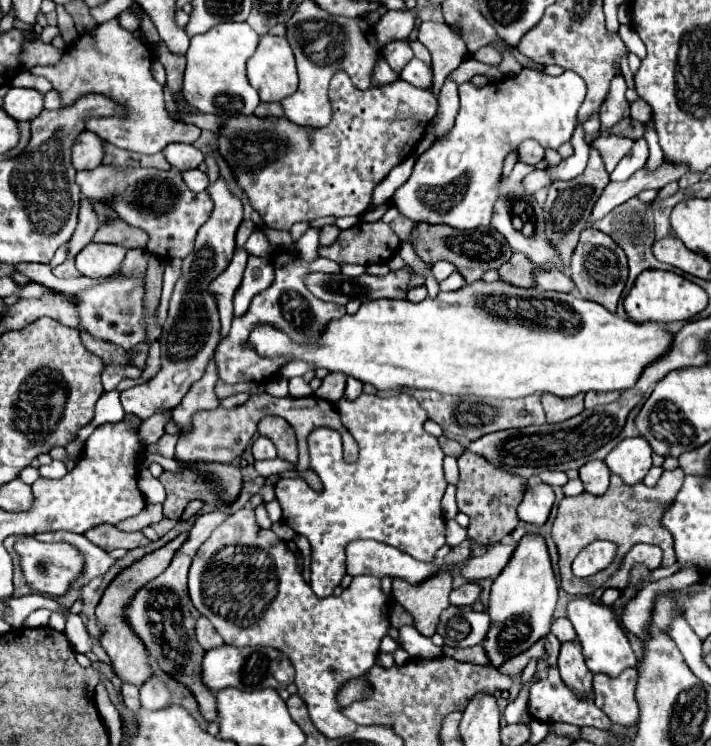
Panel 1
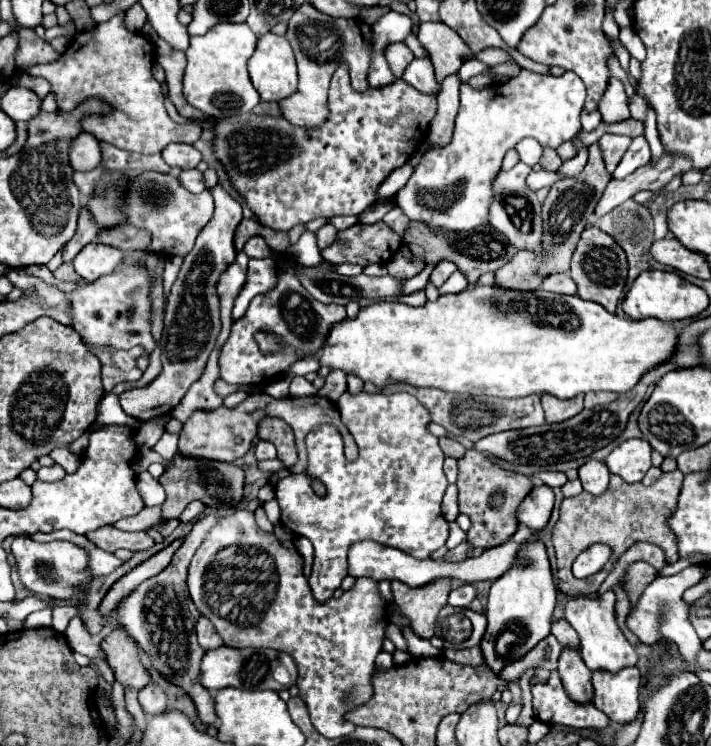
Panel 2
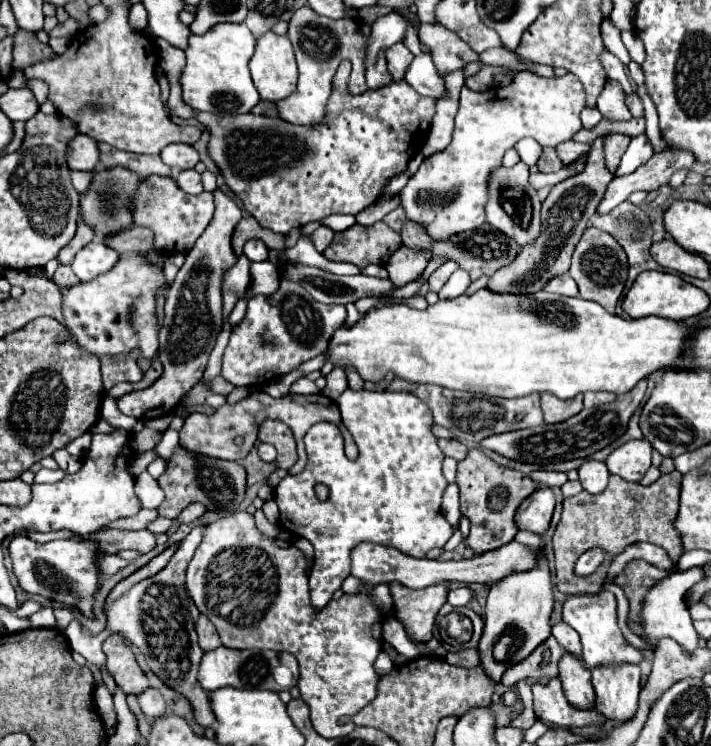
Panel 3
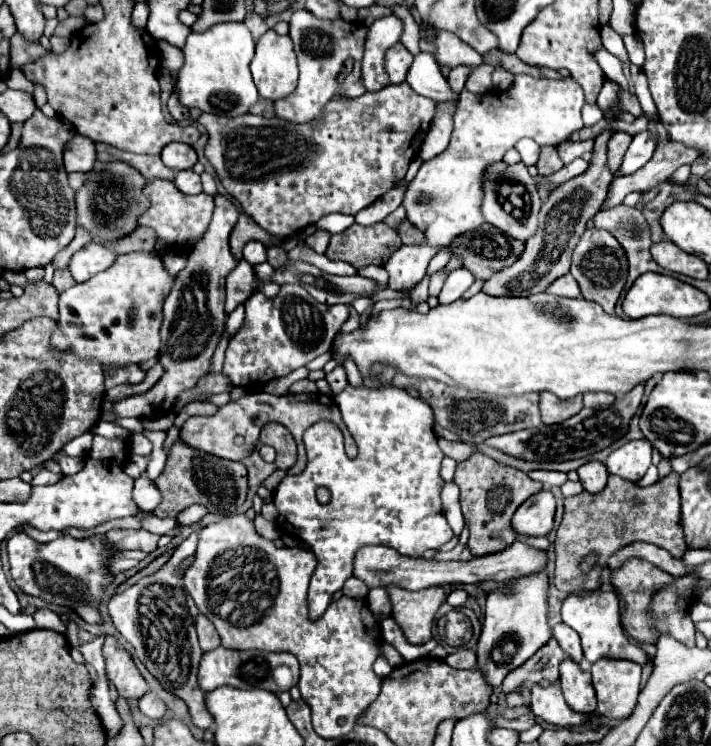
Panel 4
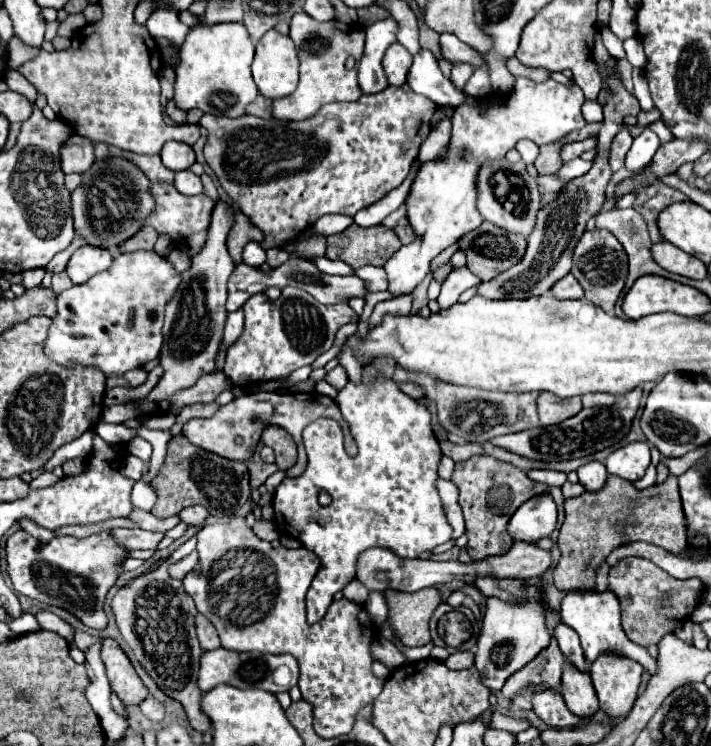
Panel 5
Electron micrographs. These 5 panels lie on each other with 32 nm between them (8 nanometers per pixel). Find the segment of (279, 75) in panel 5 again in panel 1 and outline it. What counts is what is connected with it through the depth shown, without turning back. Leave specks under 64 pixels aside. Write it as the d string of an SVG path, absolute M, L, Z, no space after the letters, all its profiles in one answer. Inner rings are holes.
M262 36L258 50L248 60L248 82L258 90L262 102L282 102L298 88L294 54L286 38Z

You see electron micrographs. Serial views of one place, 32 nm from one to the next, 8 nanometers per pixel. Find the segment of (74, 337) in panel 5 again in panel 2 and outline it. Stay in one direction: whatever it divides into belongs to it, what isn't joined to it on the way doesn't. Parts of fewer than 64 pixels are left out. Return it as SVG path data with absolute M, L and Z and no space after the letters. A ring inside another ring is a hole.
M120 264L112 274L98 278L96 282L74 290L68 300L72 304L72 320L74 330L82 336L82 340L94 346L110 346L120 350L130 350L134 346L144 346L150 354L154 348L154 338L150 334L150 276L146 268Z

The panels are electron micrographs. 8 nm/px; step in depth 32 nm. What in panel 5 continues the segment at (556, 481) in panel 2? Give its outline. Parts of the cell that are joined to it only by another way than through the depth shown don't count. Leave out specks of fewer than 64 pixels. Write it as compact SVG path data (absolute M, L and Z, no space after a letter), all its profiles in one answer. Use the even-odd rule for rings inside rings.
M530 470L528 476L536 482L546 484L546 486L562 486L566 482L566 474L554 472L554 470Z

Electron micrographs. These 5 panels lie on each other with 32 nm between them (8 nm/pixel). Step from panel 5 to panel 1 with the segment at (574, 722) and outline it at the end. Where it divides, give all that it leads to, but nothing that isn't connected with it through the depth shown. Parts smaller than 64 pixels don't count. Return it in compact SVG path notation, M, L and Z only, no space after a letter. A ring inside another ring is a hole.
M548 668L548 676L540 678L538 682L532 684L530 688L530 714L532 718L546 722L546 724L554 724L554 722L568 722L568 724L576 724L576 726L594 726L601 730L607 730L611 727L612 722L610 719L594 704L592 694L584 694L584 698L576 696L574 690L570 690L564 680L558 674L558 668Z

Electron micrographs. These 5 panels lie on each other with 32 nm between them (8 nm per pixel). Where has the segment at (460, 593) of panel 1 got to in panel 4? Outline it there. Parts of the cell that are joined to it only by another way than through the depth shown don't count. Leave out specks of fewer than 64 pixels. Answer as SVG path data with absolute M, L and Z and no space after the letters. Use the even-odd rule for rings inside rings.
M452 590L452 592L448 594L448 600L446 600L446 602L448 602L450 606L456 606L456 608L458 608L458 606L464 606L468 598L470 598L470 594L468 594L466 590Z

